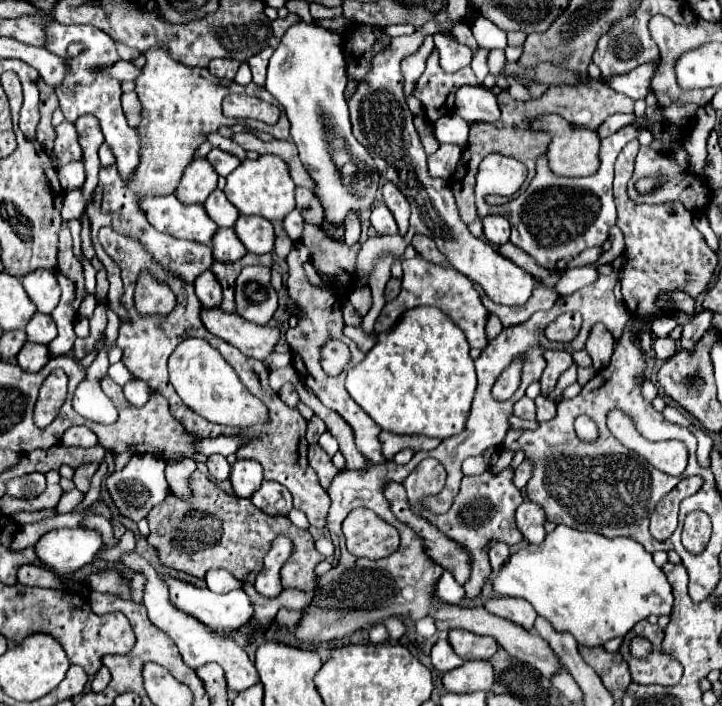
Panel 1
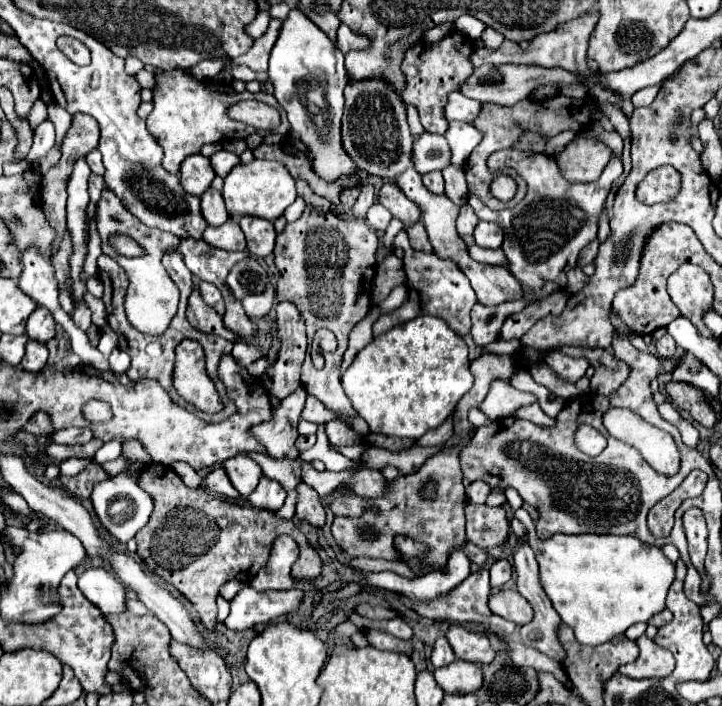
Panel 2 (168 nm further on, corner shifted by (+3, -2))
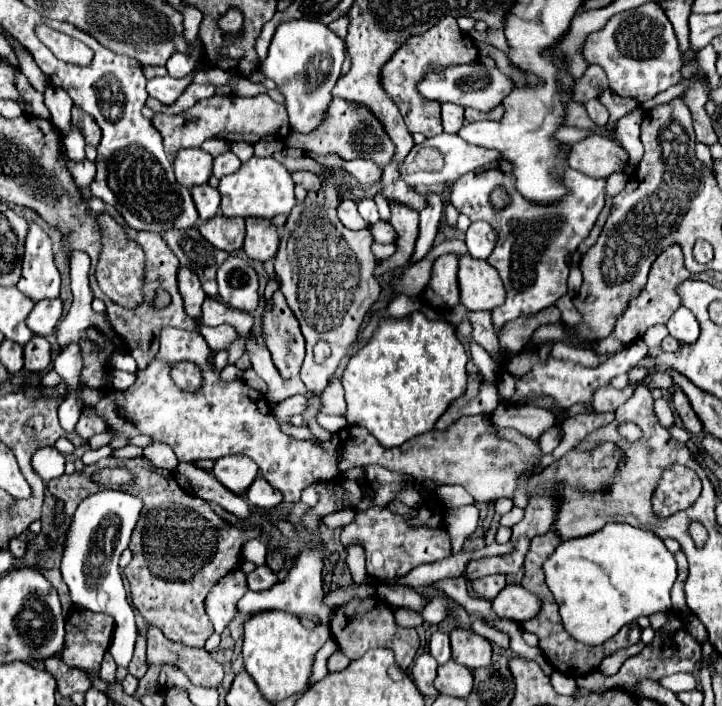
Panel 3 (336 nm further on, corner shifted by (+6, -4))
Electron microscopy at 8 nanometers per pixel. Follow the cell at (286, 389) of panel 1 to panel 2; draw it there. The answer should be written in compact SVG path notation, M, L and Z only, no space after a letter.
M278 302L278 336L282 348L278 362L272 368L272 394L278 398L290 396L300 388L300 366L306 352L306 330L304 318L292 302Z

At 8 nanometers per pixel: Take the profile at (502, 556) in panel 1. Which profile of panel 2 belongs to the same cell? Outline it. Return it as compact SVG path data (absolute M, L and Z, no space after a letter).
M500 558L500 560L492 562L492 566L490 566L490 582L492 582L492 588L498 588L504 582L508 582L510 580L510 572L512 572L512 566L510 566L508 560Z

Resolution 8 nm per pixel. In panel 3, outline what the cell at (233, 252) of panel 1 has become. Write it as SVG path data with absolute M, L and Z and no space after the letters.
M217 214L211 220L199 224L199 232L215 248L225 250L225 252L235 252L243 246L245 220L243 218L227 218L223 214Z

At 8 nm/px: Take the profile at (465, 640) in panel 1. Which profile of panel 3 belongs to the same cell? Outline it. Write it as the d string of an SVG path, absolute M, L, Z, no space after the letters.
M455 628L451 632L451 650L453 660L467 668L471 668L473 664L475 668L485 668L487 664L491 664L491 642L475 634L473 630Z

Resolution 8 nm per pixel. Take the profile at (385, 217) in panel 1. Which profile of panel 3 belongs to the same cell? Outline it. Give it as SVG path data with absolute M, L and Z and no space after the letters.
M361 198L361 200L357 202L357 206L359 206L359 214L361 214L369 224L379 222L379 212L377 212L377 206L375 206L373 198Z

